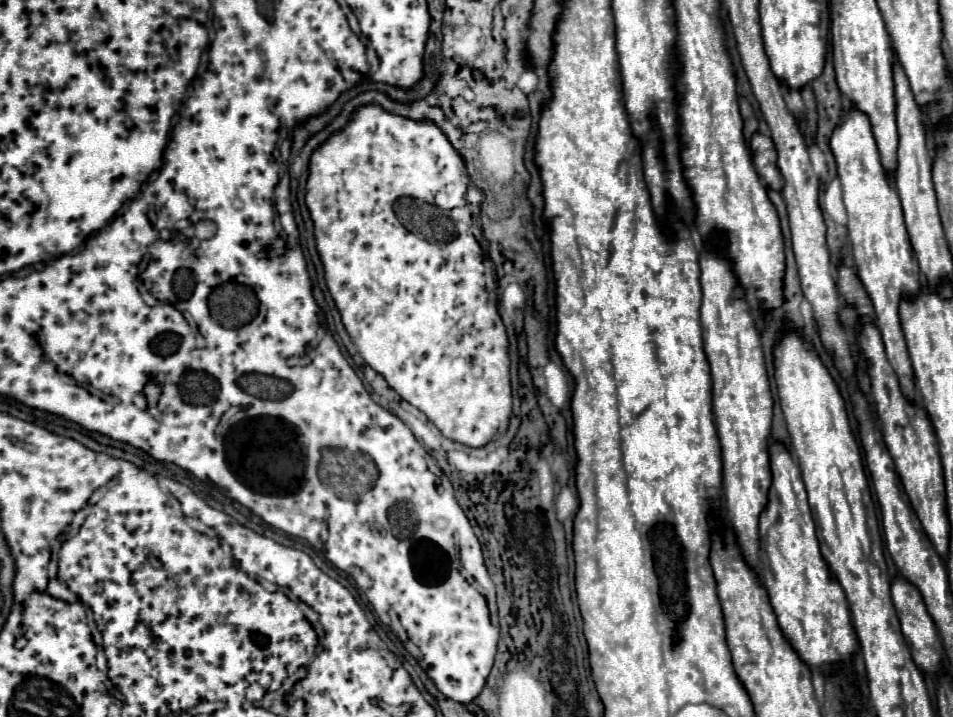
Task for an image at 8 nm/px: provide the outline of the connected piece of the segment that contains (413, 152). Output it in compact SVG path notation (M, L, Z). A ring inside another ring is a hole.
M366 103L366 105L360 105L352 115L350 115L350 121L346 127L342 127L340 131L332 133L326 141L322 141L312 157L310 157L310 165L308 165L308 181L306 181L306 205L310 209L310 217L312 217L312 223L314 223L314 237L316 237L316 251L320 255L320 261L324 265L324 279L328 281L328 291L340 311L340 317L342 317L342 323L352 339L352 343L358 347L358 353L364 357L364 361L376 371L380 373L386 383L404 399L408 401L410 405L414 405L416 409L420 409L438 429L444 437L452 439L452 441L458 441L462 445L468 445L468 447L484 447L492 437L496 437L498 431L506 431L508 429L508 423L510 423L510 415L512 415L512 387L510 387L510 363L508 363L508 335L506 335L506 327L502 323L502 317L498 313L498 279L496 279L496 271L494 265L492 265L491 259L488 259L484 255L484 249L480 247L480 243L476 241L480 233L480 201L470 201L468 199L468 173L466 173L466 165L464 165L464 159L462 155L452 147L452 143L448 141L446 133L430 119L422 119L422 121L414 121L414 119L408 119L408 117L402 117L402 115L394 115L394 113L388 113L384 111L382 107L378 107L376 103Z

